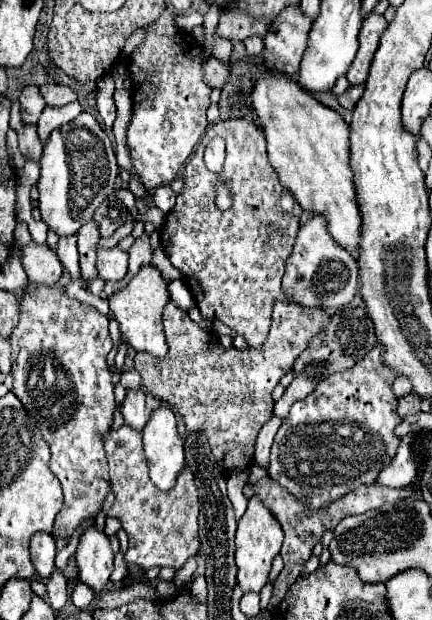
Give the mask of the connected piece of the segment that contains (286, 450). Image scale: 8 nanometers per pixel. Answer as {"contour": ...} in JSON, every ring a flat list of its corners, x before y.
{"contour":[[376,344,374,350,368,352,354,368,328,376,308,398,292,404,290,414,286,420,282,420,272,444,268,468,270,478,310,506,326,506,328,502,348,494,348,490,356,490,356,486,372,484,380,472,380,466,386,466,392,460,398,446,394,426,400,424,402,418,396,414,398,400,392,392,392,378,396,378,396,372,384,366,382,346]]}

